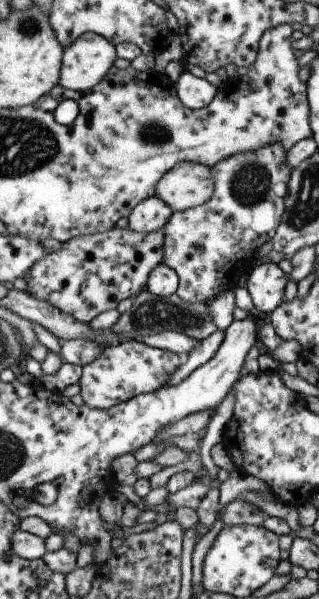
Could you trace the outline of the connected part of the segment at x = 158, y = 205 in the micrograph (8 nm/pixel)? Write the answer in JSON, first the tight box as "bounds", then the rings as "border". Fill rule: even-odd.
{"bounds":[126,196,173,233],"border":[[[150,196],[132,208],[126,218],[127,227],[138,233],[163,228],[173,211],[159,197]]]}

